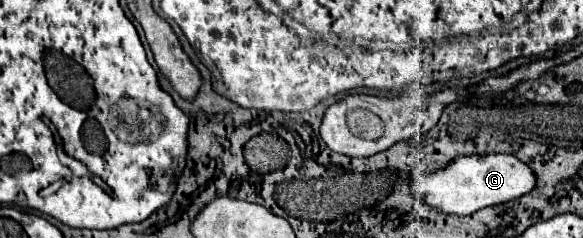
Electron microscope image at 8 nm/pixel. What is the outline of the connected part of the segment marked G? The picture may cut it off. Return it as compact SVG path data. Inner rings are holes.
M488 153L488 155L460 155L454 157L446 167L432 173L422 173L412 169L410 189L416 201L426 203L428 207L444 213L466 217L478 209L506 203L524 193L530 193L536 185L536 175L528 165L518 161L512 153Z

